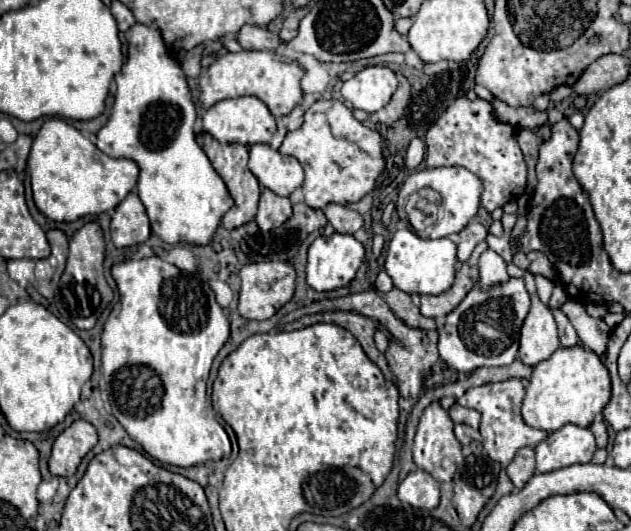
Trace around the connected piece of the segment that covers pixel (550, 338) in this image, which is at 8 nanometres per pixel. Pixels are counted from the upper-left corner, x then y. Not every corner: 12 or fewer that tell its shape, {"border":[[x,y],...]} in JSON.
{"border":[[525,284],[531,306],[521,326],[519,360],[535,366],[559,348],[553,312]]}

